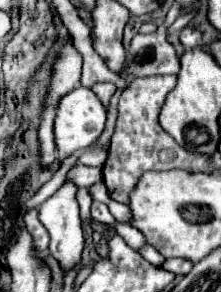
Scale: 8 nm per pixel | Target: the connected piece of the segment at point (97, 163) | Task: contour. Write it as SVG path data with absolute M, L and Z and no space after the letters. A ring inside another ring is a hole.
M90 147L88 151L82 151L78 155L80 163L92 163L92 167L102 167L106 161L106 149L102 147Z

